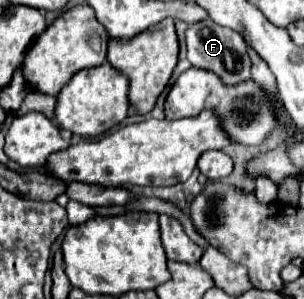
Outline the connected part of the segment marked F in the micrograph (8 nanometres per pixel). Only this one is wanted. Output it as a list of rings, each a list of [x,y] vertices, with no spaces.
[[[210,18],[194,22],[186,28],[186,50],[188,50],[188,60],[194,68],[214,72],[226,86],[236,86],[250,78],[250,58],[242,36],[232,28],[214,24]]]

